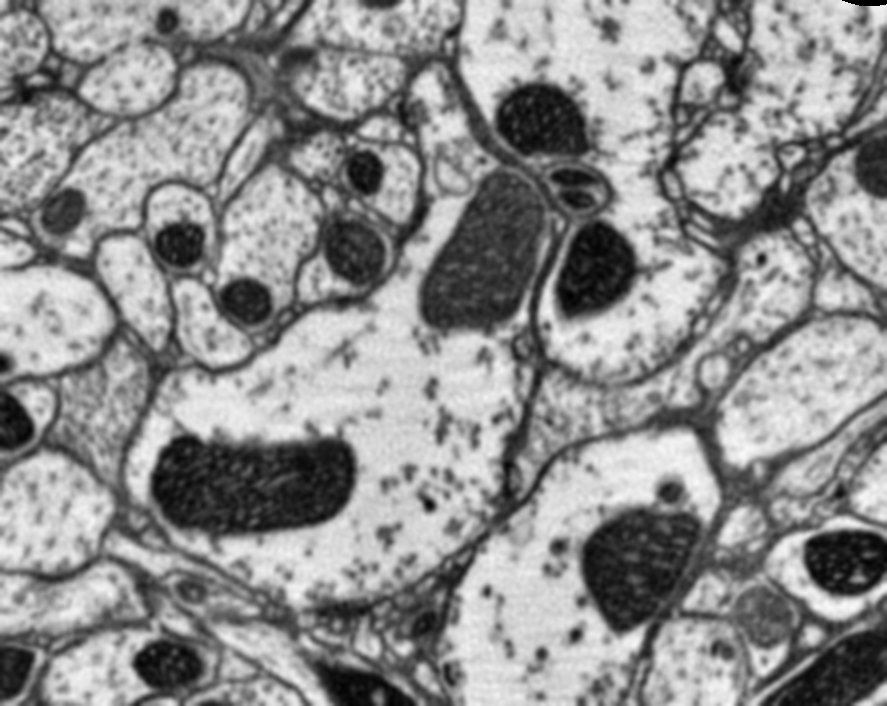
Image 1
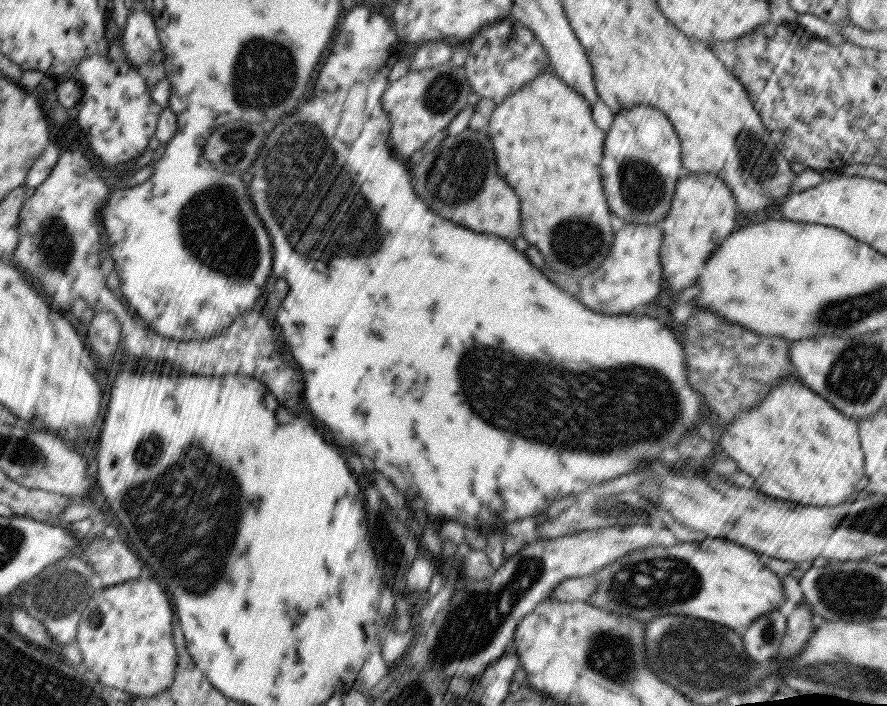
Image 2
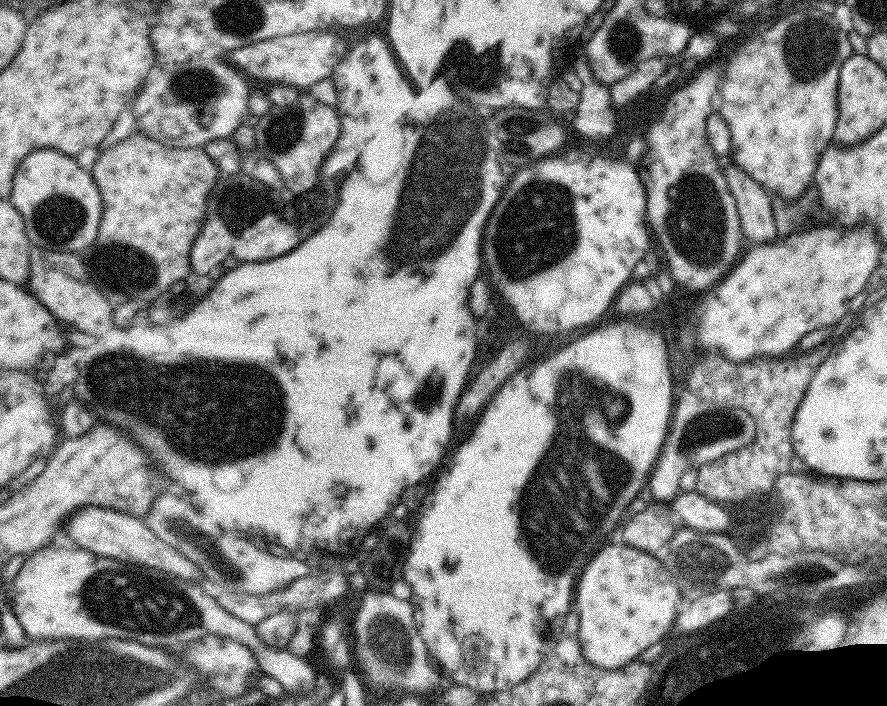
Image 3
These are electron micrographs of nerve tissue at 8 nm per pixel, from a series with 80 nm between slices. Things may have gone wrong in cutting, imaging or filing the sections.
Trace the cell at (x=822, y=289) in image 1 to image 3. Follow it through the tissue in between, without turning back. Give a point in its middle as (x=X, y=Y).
(x=754, y=210)

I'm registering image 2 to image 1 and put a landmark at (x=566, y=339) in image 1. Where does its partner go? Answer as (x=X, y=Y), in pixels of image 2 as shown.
(x=240, y=279)

